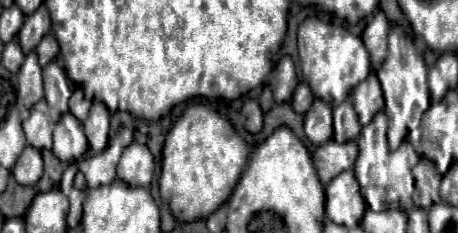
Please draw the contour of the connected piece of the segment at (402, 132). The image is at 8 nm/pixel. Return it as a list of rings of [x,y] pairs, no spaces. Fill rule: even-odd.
[[[394,26],[388,34],[388,54],[382,68],[376,72],[384,90],[386,100],[386,116],[388,116],[388,142],[390,148],[398,148],[402,140],[408,136],[408,128],[417,128],[424,112],[430,106],[428,92],[428,66],[423,56],[414,46],[410,38],[400,26]]]

